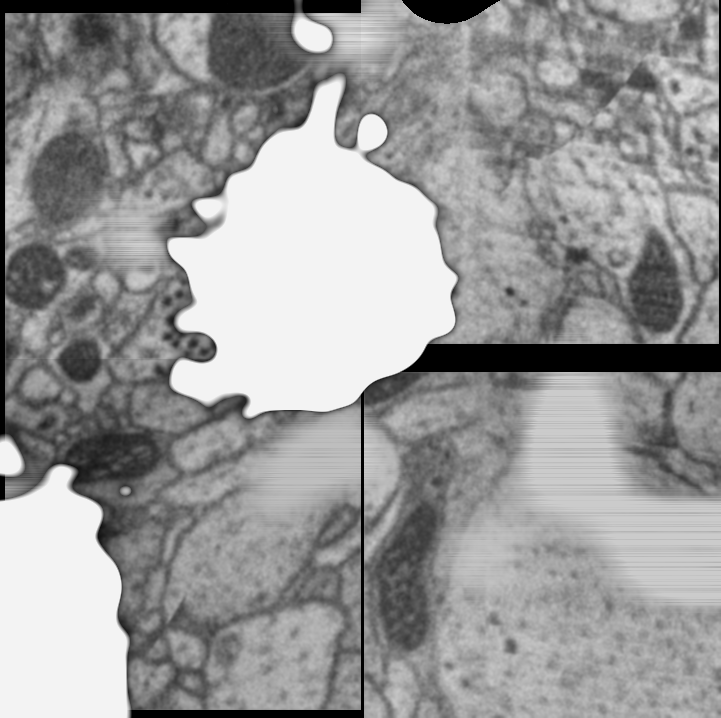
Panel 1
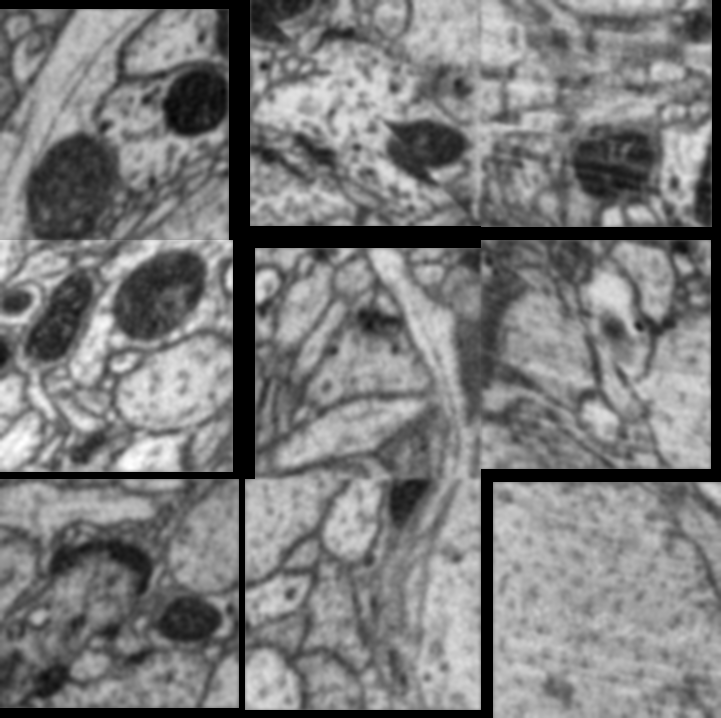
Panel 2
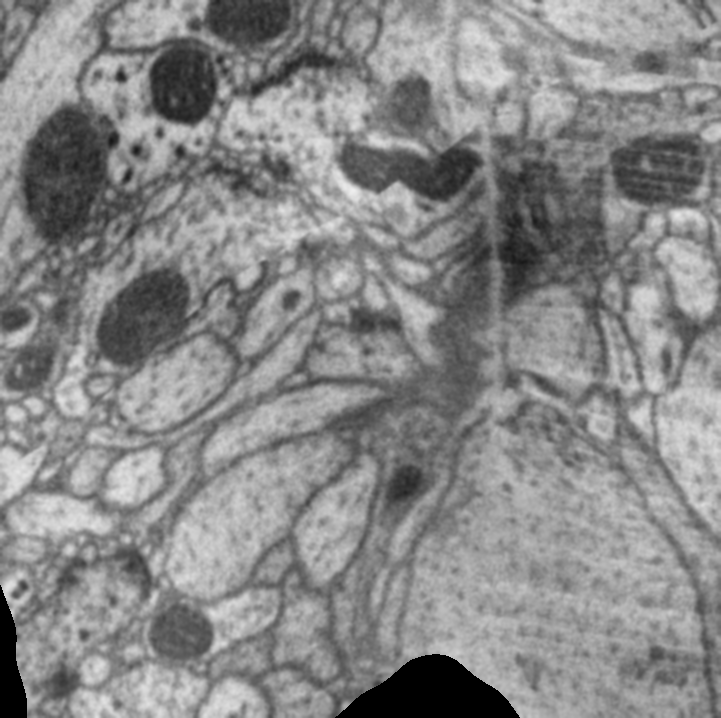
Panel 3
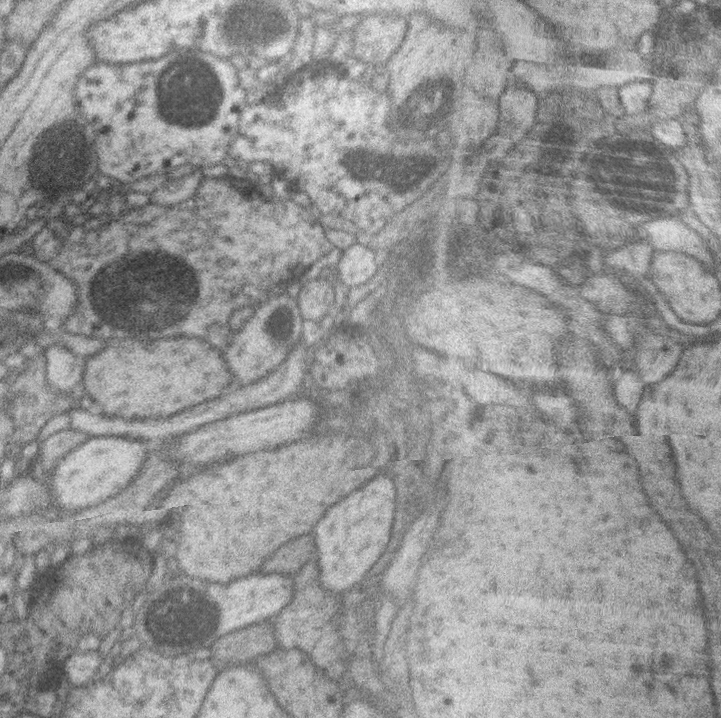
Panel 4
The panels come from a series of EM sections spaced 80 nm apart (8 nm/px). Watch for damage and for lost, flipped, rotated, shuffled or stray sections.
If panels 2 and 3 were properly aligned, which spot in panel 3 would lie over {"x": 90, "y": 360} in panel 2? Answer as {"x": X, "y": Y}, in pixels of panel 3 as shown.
{"x": 76, "y": 384}

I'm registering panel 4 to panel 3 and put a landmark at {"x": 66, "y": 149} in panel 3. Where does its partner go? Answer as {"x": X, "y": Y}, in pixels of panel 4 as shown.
{"x": 63, "y": 140}

